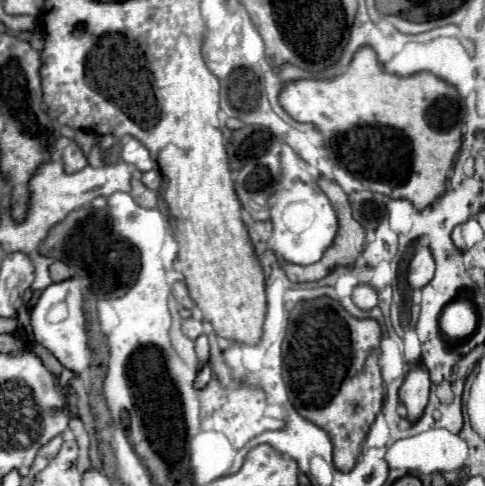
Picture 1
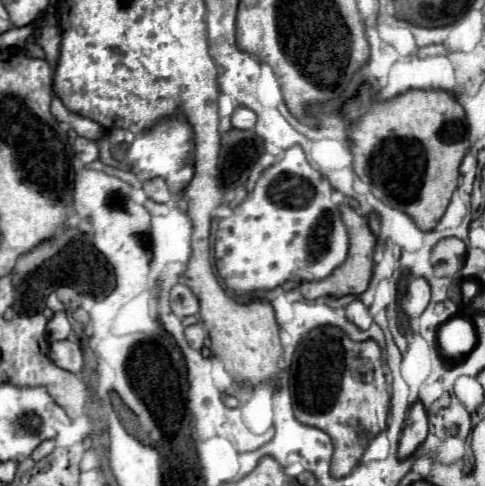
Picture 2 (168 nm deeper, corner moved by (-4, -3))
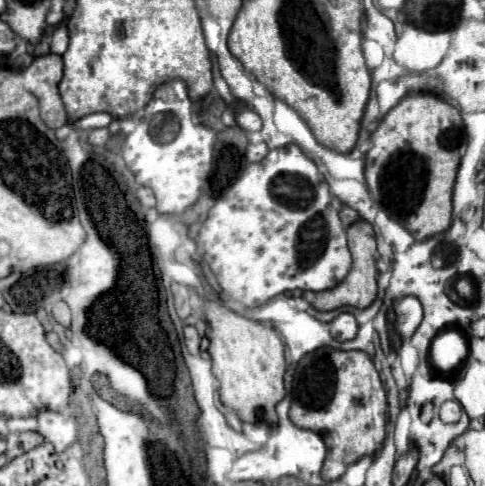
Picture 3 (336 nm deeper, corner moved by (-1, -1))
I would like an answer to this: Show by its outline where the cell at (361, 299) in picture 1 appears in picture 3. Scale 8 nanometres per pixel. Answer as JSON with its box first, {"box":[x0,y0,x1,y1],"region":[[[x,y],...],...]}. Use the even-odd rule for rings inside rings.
{"box":[331,312,359,340],"region":[[[341,312],[333,322],[331,322],[331,334],[337,338],[337,340],[351,340],[355,338],[359,326],[357,326],[357,320],[351,312]]]}

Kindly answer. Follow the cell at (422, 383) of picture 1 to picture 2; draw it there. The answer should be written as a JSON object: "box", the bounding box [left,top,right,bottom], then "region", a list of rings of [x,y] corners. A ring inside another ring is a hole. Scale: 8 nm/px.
{"box":[398,402,428,460],"region":[[[416,402],[410,412],[410,418],[406,422],[404,434],[400,438],[398,460],[410,458],[418,450],[418,446],[426,440],[426,436],[428,436],[428,414],[426,414],[424,406],[420,402]]]}

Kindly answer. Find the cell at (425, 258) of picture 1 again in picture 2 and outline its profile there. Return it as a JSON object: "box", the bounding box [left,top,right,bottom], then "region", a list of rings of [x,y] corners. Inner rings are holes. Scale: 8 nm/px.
{"box":[402,278,430,318],"region":[[[414,278],[410,284],[408,284],[408,290],[406,294],[402,296],[402,310],[408,314],[408,318],[418,318],[426,306],[430,302],[430,286],[424,278]]]}

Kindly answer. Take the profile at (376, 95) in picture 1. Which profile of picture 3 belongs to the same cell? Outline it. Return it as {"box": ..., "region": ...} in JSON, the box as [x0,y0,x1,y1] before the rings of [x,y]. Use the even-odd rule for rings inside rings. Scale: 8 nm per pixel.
{"box":[365,94,465,240],"region":[[[407,94],[407,96],[403,96],[403,98],[399,100],[397,106],[393,106],[393,108],[385,114],[385,118],[383,118],[383,120],[377,124],[377,128],[371,132],[369,140],[371,140],[373,148],[365,154],[365,182],[367,182],[367,188],[369,188],[371,196],[373,196],[373,200],[379,202],[379,204],[383,204],[383,206],[389,210],[391,216],[395,216],[397,220],[401,220],[401,222],[407,226],[407,230],[413,234],[415,240],[423,240],[423,238],[427,238],[427,236],[445,232],[445,230],[449,228],[449,224],[451,224],[451,194],[453,194],[453,184],[455,184],[457,168],[459,168],[459,162],[461,162],[461,158],[463,158],[463,154],[465,154],[465,130],[463,130],[461,112],[459,112],[455,106],[451,106],[449,102],[445,102],[443,98],[435,96],[435,94],[413,94],[413,96]]]}

